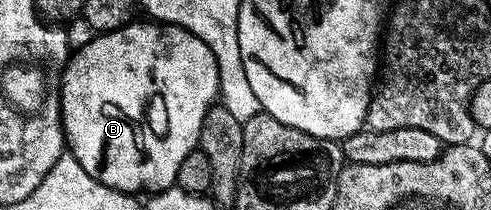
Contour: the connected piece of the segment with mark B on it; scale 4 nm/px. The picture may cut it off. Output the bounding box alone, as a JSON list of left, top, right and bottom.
[62,22,220,194]

